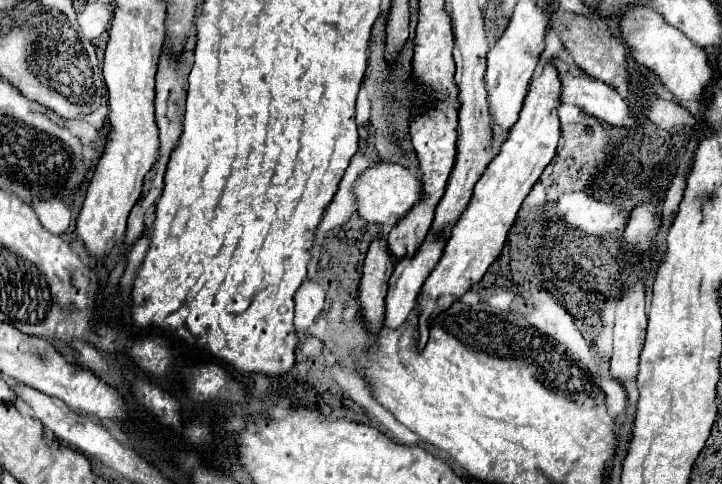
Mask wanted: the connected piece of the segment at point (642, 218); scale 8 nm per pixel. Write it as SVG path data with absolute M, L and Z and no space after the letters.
M643 204L637 206L631 212L629 224L625 228L625 242L627 242L627 250L639 250L639 252L647 252L651 246L651 238L657 232L661 220L659 214L655 210L655 204Z

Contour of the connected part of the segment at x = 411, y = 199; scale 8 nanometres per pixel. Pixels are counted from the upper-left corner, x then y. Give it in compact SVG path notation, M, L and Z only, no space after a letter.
M377 162L355 180L355 198L359 204L357 212L363 220L393 226L421 198L421 180L401 164Z

